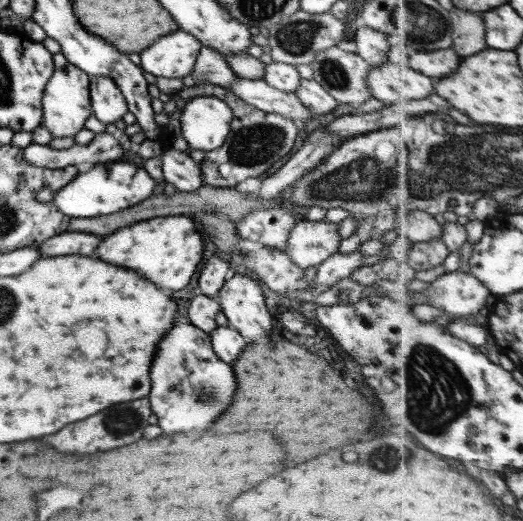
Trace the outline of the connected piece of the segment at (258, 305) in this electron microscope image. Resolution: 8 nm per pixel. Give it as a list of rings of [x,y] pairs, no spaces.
[[[234,274],[215,294],[227,323],[243,338],[255,340],[271,330],[271,314],[264,304],[257,282],[247,275]]]

